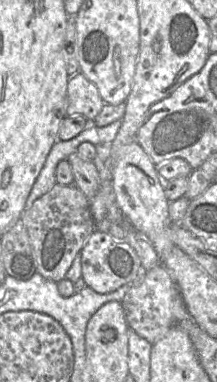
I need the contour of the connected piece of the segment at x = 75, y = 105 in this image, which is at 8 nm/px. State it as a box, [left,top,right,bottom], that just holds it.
[66,72,104,121]

